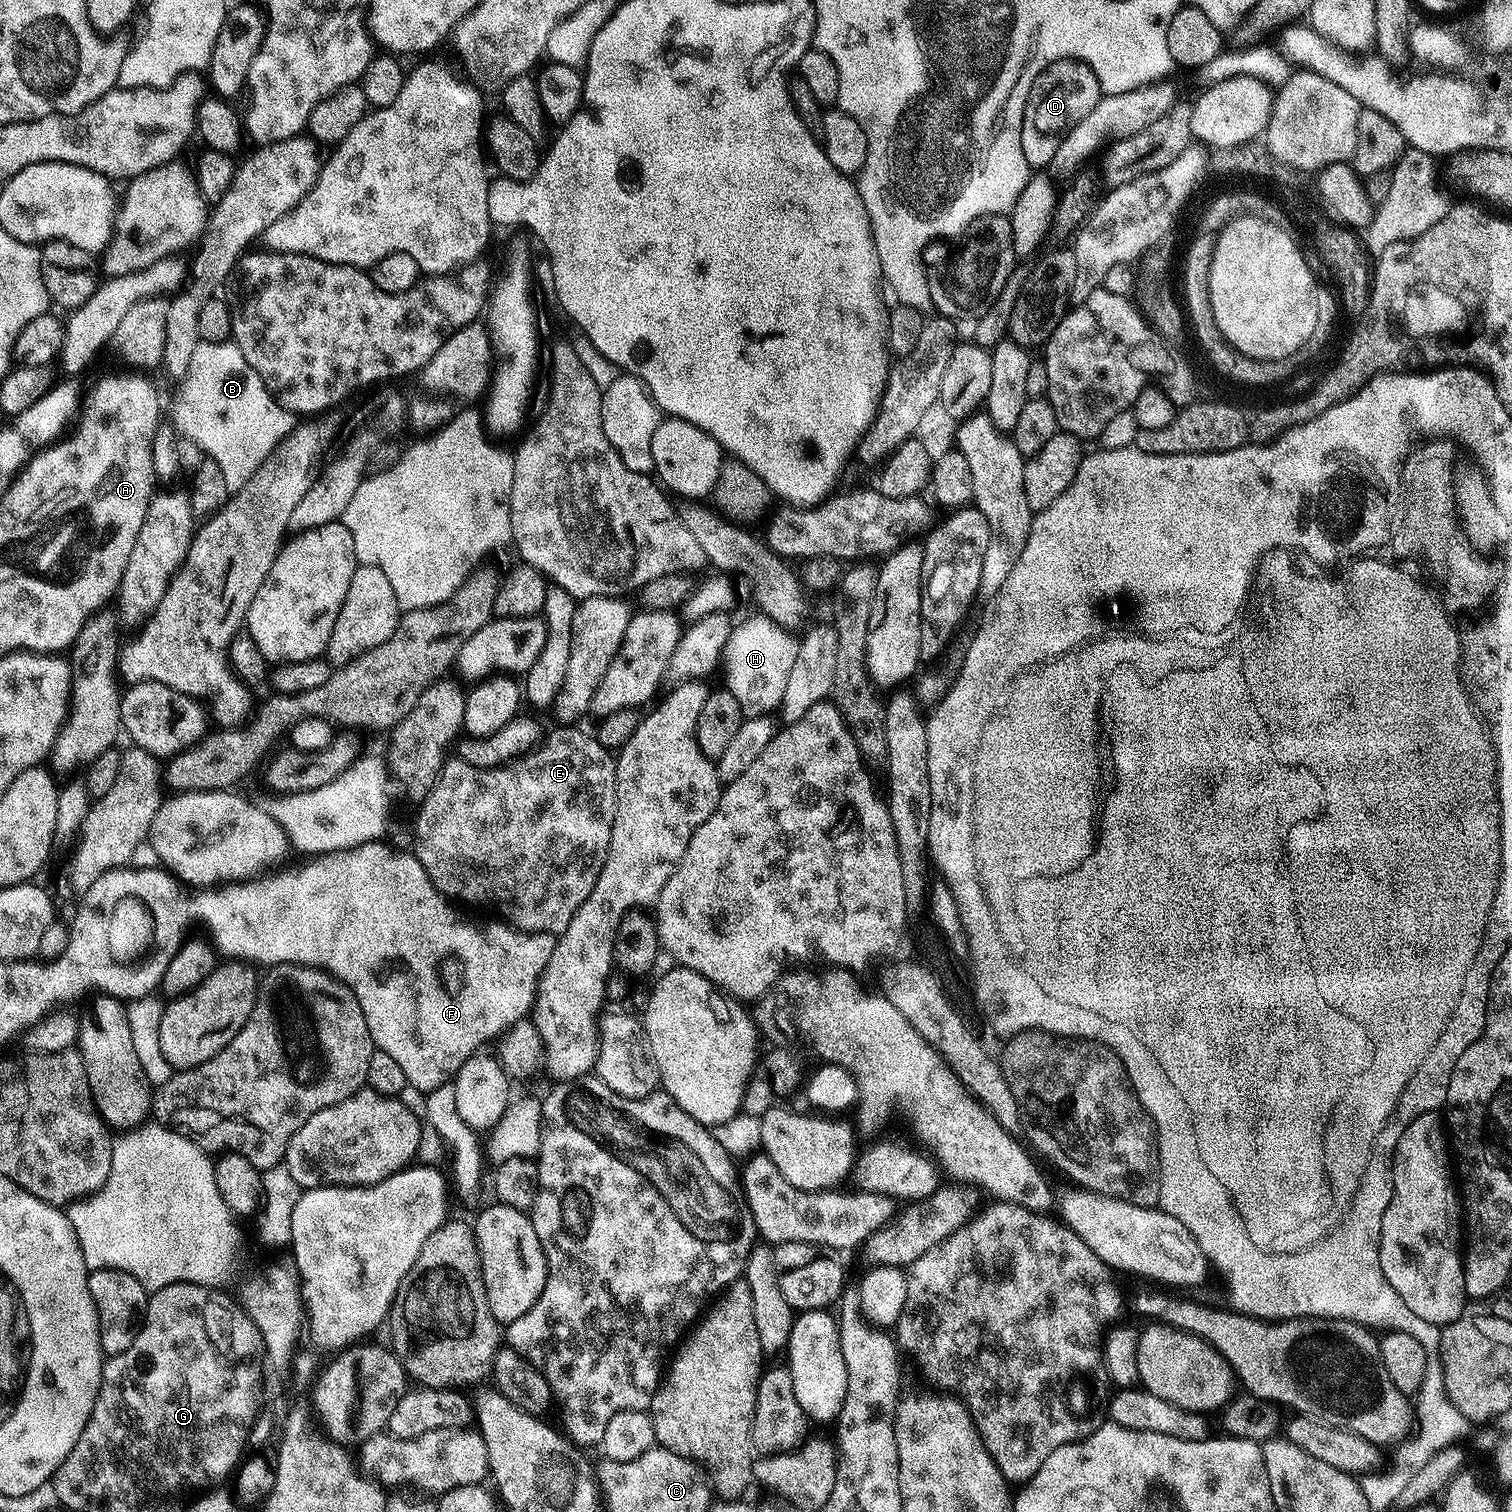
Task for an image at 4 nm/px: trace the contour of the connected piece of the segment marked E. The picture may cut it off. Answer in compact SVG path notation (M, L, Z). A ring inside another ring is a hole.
M556 726L552 733L545 735L540 743L526 756L519 756L508 764L497 768L475 768L458 758L449 759L440 767L440 773L423 793L424 801L420 804L420 813L416 816L416 833L412 836L411 851L422 862L430 882L453 901L465 900L468 904L496 904L503 919L513 928L522 932L549 932L552 937L561 936L570 926L570 918L578 914L578 906L590 898L590 890L594 890L594 882L598 882L598 874L602 874L602 866L610 850L610 834L614 830L614 810L616 809L616 761L609 749L596 741L591 731L583 732L580 726Z

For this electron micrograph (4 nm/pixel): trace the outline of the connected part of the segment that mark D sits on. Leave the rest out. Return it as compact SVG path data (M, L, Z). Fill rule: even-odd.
M1059 60L1034 78L1030 94L1026 98L1024 117L1022 118L1022 154L1029 169L1044 170L1054 158L1054 150L1076 124L1094 110L1101 98L1100 83L1089 64L1080 60Z

